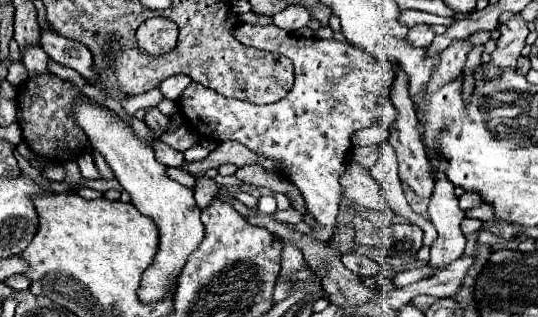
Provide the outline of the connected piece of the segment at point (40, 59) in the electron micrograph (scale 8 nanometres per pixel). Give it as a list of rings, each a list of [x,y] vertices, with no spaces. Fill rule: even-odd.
[[[26,46],[24,48],[24,58],[22,64],[26,66],[30,76],[36,74],[44,74],[46,72],[46,62],[48,62],[48,54],[42,50],[42,46]]]

